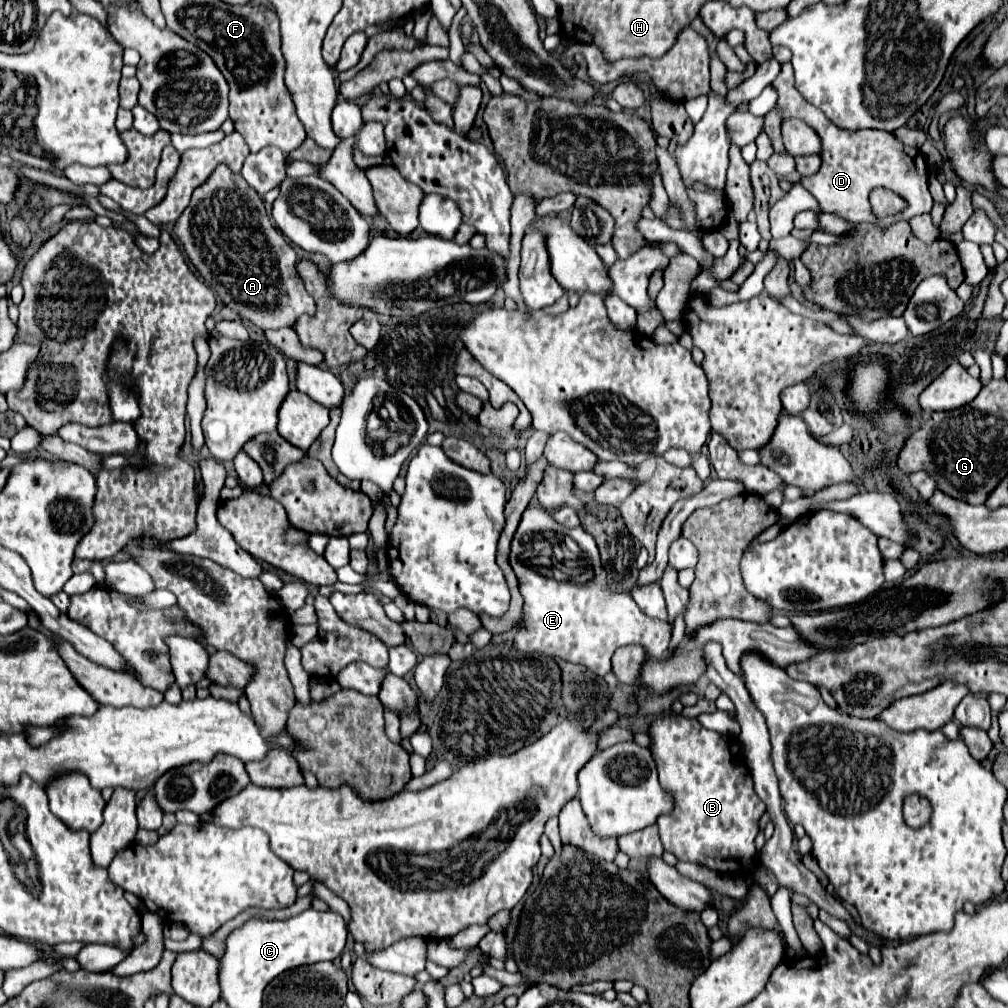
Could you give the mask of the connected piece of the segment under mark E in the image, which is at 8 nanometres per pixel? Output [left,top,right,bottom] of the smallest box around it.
[510,506,672,676]

